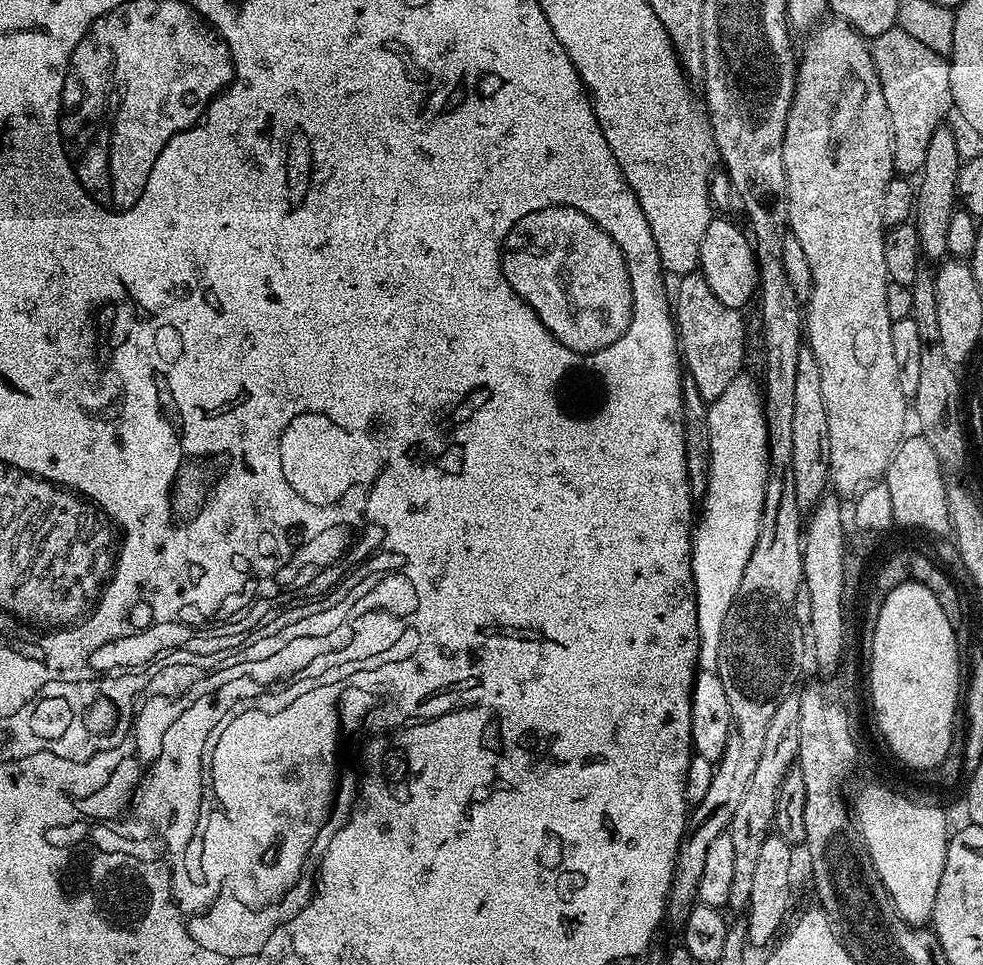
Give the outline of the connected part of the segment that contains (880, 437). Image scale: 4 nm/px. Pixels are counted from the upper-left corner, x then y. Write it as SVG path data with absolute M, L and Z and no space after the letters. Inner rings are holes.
M833 21L824 26L819 25L805 39L804 46L814 44L812 56L818 60L805 60L805 58L799 57L796 66L796 89L790 102L782 142L782 162L786 170L786 186L788 187L788 228L791 235L798 238L802 251L806 253L806 262L810 262L810 274L812 275L812 289L806 301L806 344L812 349L814 358L818 358L818 371L822 373L822 398L826 402L826 422L830 422L830 470L828 471L830 484L837 493L852 492L851 494L856 494L865 486L879 481L883 477L884 471L888 469L890 458L894 458L894 450L898 450L900 441L906 435L904 423L910 420L910 400L909 397L902 394L902 386L898 386L898 374L892 372L893 320L886 310L886 290L890 281L884 253L886 225L882 218L882 194L886 194L886 186L894 179L890 113L887 110L879 75L875 70L875 62L871 58L867 41L856 29L850 27L847 21Z

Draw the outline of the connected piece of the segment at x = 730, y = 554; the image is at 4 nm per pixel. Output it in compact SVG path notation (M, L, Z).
M741 374L734 378L734 382L730 382L730 386L726 386L726 390L722 390L722 394L718 394L716 400L711 401L708 405L708 421L710 422L710 462L711 466L708 467L708 485L704 491L702 497L702 503L704 503L704 513L699 513L698 519L694 524L694 531L692 534L692 581L696 587L696 609L698 610L698 658L696 663L698 665L699 671L702 672L715 672L716 667L718 666L718 646L722 646L722 626L726 622L726 614L730 610L730 606L734 602L734 598L738 594L738 586L742 586L742 574L746 571L746 562L750 562L750 554L754 550L754 542L758 542L758 530L760 529L760 519L762 518L762 506L764 505L764 491L766 490L766 478L768 477L768 422L764 417L764 401L762 399L762 388L759 383L756 384L754 381L748 377L748 374Z

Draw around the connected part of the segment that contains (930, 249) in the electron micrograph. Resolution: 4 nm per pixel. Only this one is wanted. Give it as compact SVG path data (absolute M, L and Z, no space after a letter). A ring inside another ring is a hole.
M939 126L930 138L926 149L924 167L919 173L916 188L916 206L914 209L914 223L918 232L918 242L922 256L931 262L940 262L948 256L946 246L946 230L950 227L952 213L957 211L959 186L959 172L962 165L960 158L960 144L956 136L947 126Z

